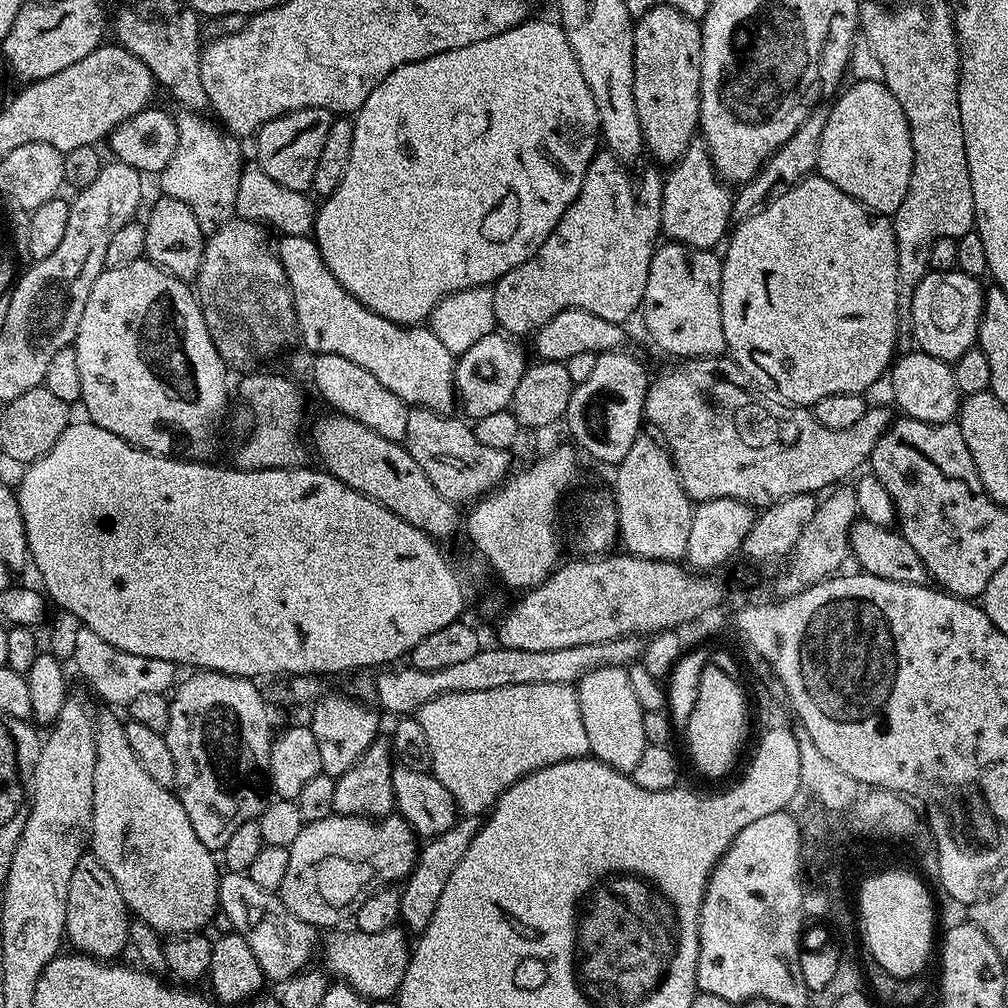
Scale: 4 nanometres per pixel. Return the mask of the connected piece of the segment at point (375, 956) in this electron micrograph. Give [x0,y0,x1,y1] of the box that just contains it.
[323,927,410,1001]

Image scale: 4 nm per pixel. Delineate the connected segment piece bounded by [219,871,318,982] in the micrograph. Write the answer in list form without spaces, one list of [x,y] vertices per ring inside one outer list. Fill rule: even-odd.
[[[225,871],[220,878],[220,906],[222,916],[229,920],[231,927],[250,942],[250,950],[254,950],[254,958],[258,958],[258,966],[269,981],[283,982],[298,972],[304,971],[313,963],[312,955],[316,952],[317,925],[302,922],[292,913],[276,892],[262,890],[262,886],[254,886],[254,882],[243,872]]]

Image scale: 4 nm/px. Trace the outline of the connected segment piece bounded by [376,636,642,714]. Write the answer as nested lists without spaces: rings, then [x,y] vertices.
[[[623,636],[610,642],[598,642],[586,646],[570,646],[566,650],[510,650],[499,646],[481,647],[474,658],[463,660],[455,666],[446,666],[446,670],[418,670],[411,666],[405,668],[393,667],[384,670],[376,680],[376,700],[388,712],[396,714],[415,713],[423,704],[451,692],[473,692],[474,690],[498,690],[502,686],[530,686],[531,684],[571,684],[575,685],[590,670],[601,668],[607,664],[631,665],[642,656],[642,644],[636,636]]]

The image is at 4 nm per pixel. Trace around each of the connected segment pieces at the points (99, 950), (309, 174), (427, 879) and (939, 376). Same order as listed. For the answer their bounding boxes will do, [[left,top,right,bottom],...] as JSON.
[[66,854,130,962],[254,108,333,193],[400,816,481,933],[890,350,962,424]]

